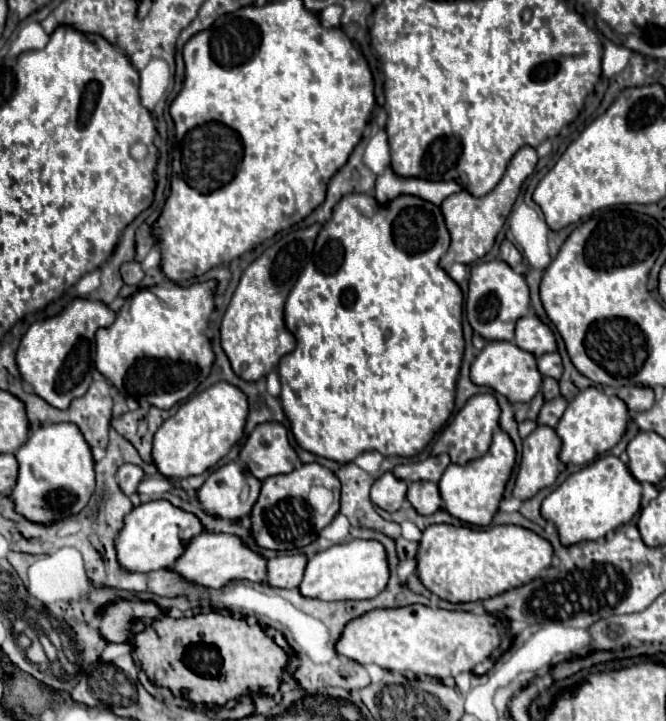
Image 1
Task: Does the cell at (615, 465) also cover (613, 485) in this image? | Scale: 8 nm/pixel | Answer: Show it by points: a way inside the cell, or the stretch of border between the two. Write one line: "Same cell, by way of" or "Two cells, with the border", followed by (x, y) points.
Same cell, by way of (620, 478)

